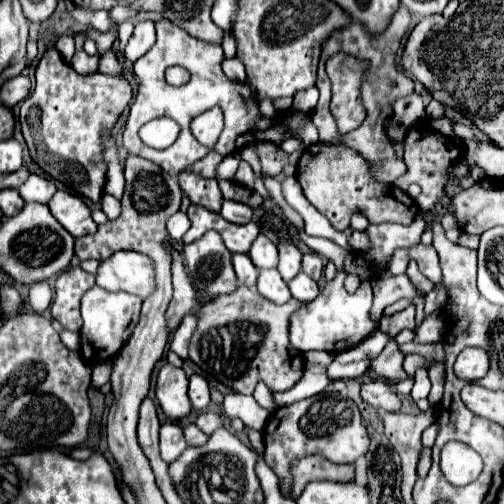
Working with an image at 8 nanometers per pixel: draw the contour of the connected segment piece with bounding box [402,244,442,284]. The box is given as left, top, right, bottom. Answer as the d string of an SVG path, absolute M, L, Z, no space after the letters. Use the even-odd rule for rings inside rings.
M416 244L412 248L404 248L402 252L412 252L412 260L418 262L420 272L424 272L426 276L430 276L430 280L436 284L442 280L442 272L440 272L440 264L438 264L438 254L432 246L424 246L424 244Z

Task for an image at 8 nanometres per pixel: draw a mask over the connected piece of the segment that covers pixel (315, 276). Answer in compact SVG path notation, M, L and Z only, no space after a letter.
M304 254L302 258L302 270L312 278L312 280L320 280L322 278L322 270L324 270L324 262L318 254Z

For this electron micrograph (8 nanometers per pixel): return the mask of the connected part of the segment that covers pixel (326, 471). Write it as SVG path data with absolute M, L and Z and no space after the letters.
M304 456L294 460L292 464L294 484L292 498L296 500L304 486L314 480L332 480L332 482L352 482L354 480L354 464L332 464L324 456Z

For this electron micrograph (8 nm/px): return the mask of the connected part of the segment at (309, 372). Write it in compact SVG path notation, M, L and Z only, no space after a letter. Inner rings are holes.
M308 366L304 372L304 378L294 388L290 388L286 392L276 392L272 396L274 396L276 406L290 406L292 402L298 402L308 396L324 392L328 384L330 384L330 378L326 376L324 366Z

